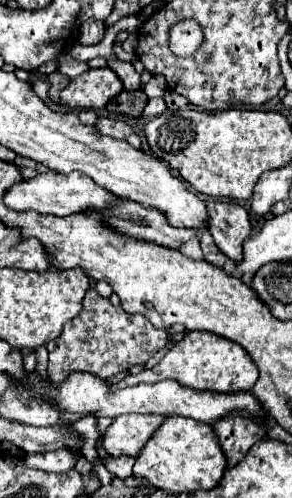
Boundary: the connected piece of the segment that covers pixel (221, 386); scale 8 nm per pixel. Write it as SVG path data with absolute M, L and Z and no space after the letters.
M189 331L179 343L173 345L171 351L165 353L165 357L153 369L145 369L139 375L125 377L121 383L113 384L110 391L115 392L137 383L157 383L163 379L173 379L183 387L191 387L197 391L237 393L237 391L249 391L255 385L257 377L259 371L249 353L241 345L209 331Z

